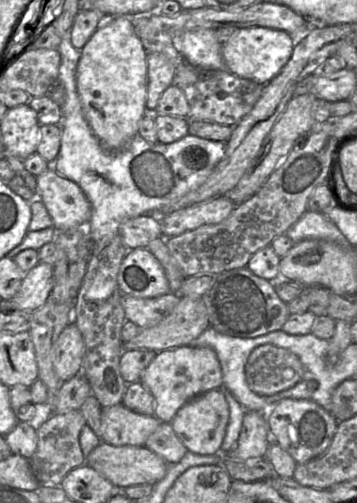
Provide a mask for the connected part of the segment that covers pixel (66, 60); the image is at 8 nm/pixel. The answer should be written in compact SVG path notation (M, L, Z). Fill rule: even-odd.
M62 39L57 50L61 57L58 82L64 89L64 102L61 106L60 151L52 168L75 182L89 200L91 217L86 228L93 243L109 244L120 238L120 226L125 220L153 213L203 184L223 159L226 142L188 134L173 143L151 144L136 135L125 148L105 150L84 117L77 91L76 68L81 50L74 48L68 39Z

